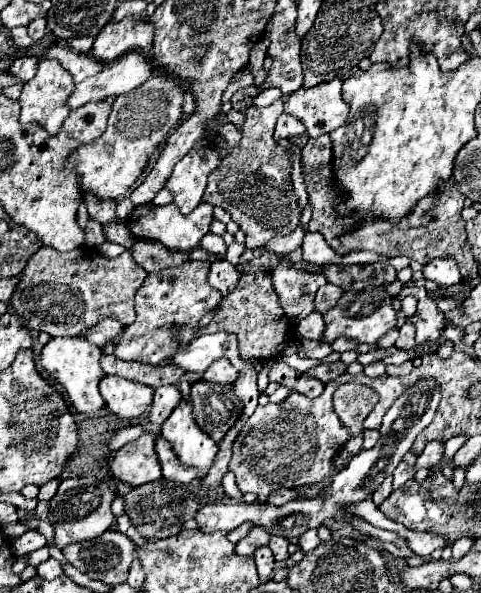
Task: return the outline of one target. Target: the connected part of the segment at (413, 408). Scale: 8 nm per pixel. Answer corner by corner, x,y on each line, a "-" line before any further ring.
419,379
413,387
409,387
391,405
391,409
385,413
381,429
379,429
381,439
377,441
377,445
373,449
367,449
367,451
363,449
361,453
351,457
347,467
341,469
333,477
331,485
327,485
327,489
321,495
291,499
281,507
263,505
263,503
253,503
253,505
245,505
245,503
233,503
233,505
211,503
211,505
203,505
195,515
195,521
199,521
199,531
203,531
203,533
231,531
231,529
239,527
241,523
251,521
255,525
263,525
271,535
279,535
279,537
285,537
285,539
291,539
291,537
297,539
307,529
321,527
327,519
335,517
337,513
339,515
345,513
349,505
367,499
375,491
375,487
379,487
379,483
383,483
383,479
395,471
395,467
401,463
403,455
411,449
415,437
431,423
431,419
435,415
435,409
439,405
439,399
441,399
439,385
431,379

